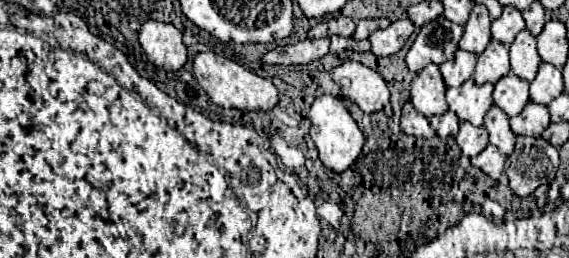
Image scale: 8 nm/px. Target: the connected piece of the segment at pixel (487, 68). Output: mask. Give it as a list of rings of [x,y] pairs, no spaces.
[[[491,40],[483,54],[477,58],[475,68],[475,84],[495,84],[499,78],[509,74],[509,48],[497,40]]]

